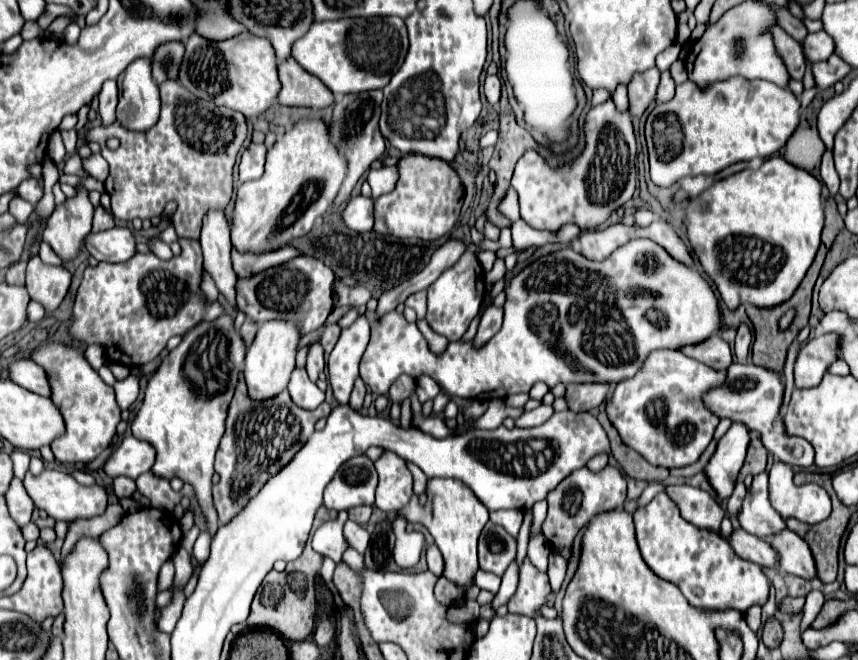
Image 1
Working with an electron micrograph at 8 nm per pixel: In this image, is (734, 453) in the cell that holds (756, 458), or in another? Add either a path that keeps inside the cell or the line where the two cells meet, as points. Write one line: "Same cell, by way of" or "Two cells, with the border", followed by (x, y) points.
Two cells, with the border (737, 481), (740, 470), (742, 469), (742, 466), (745, 462), (745, 457), (747, 454), (747, 449), (750, 440), (752, 439)

